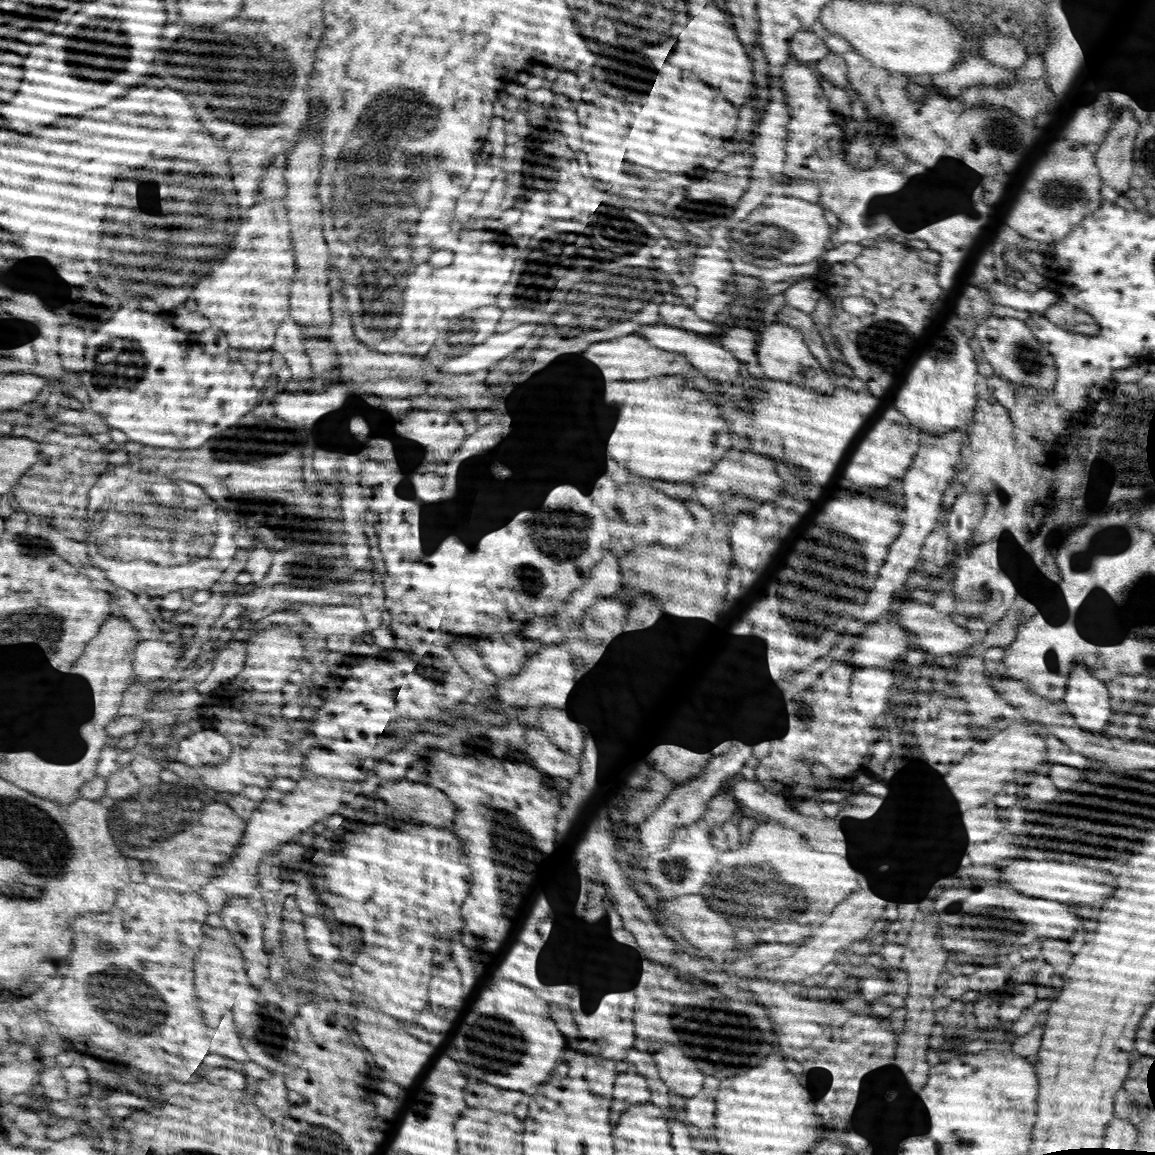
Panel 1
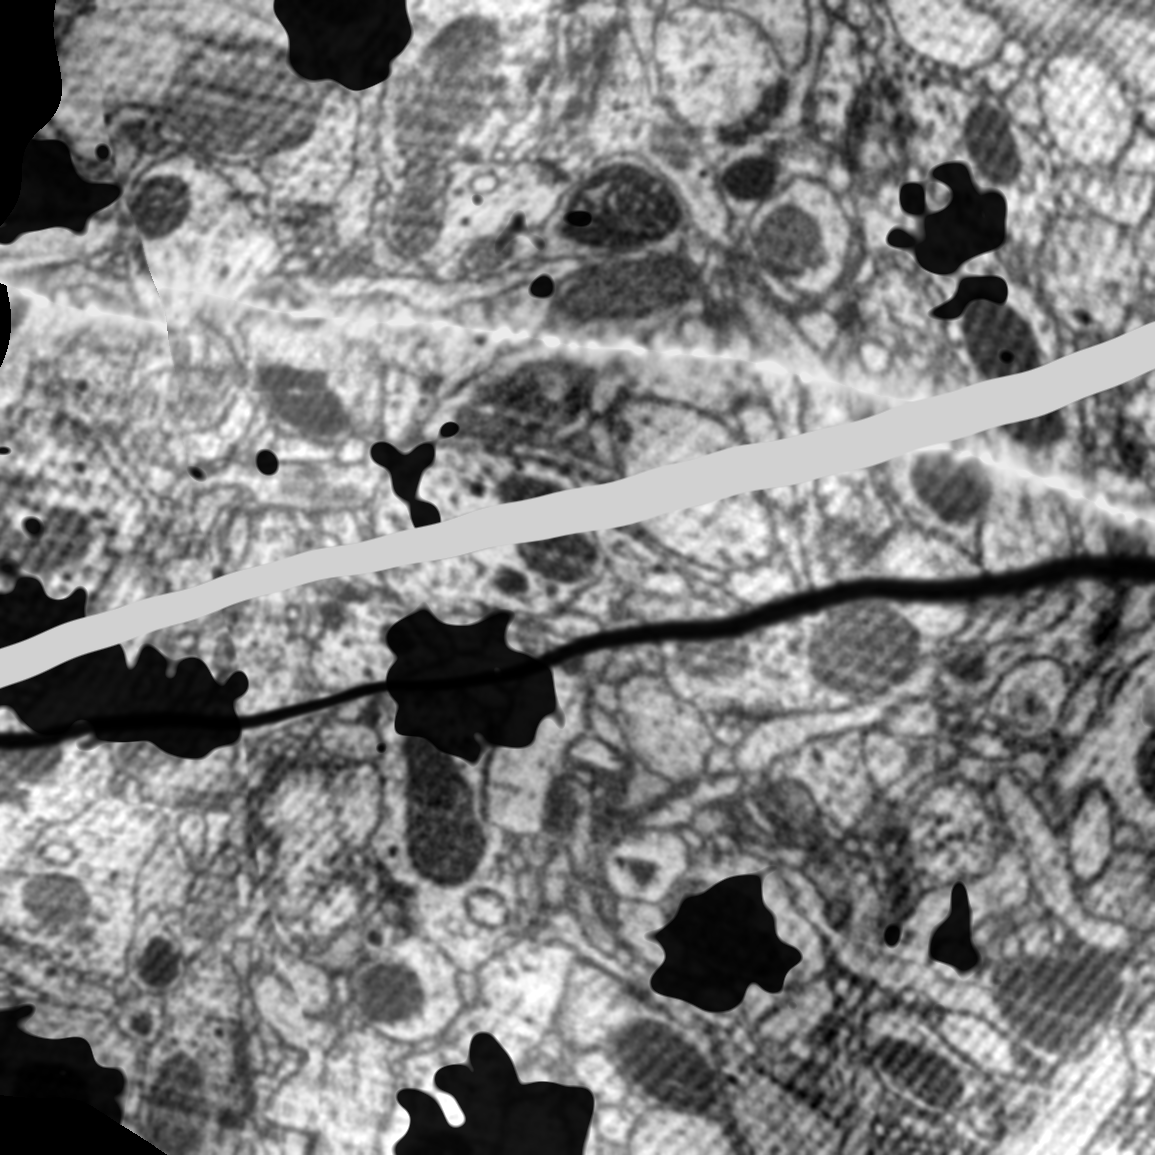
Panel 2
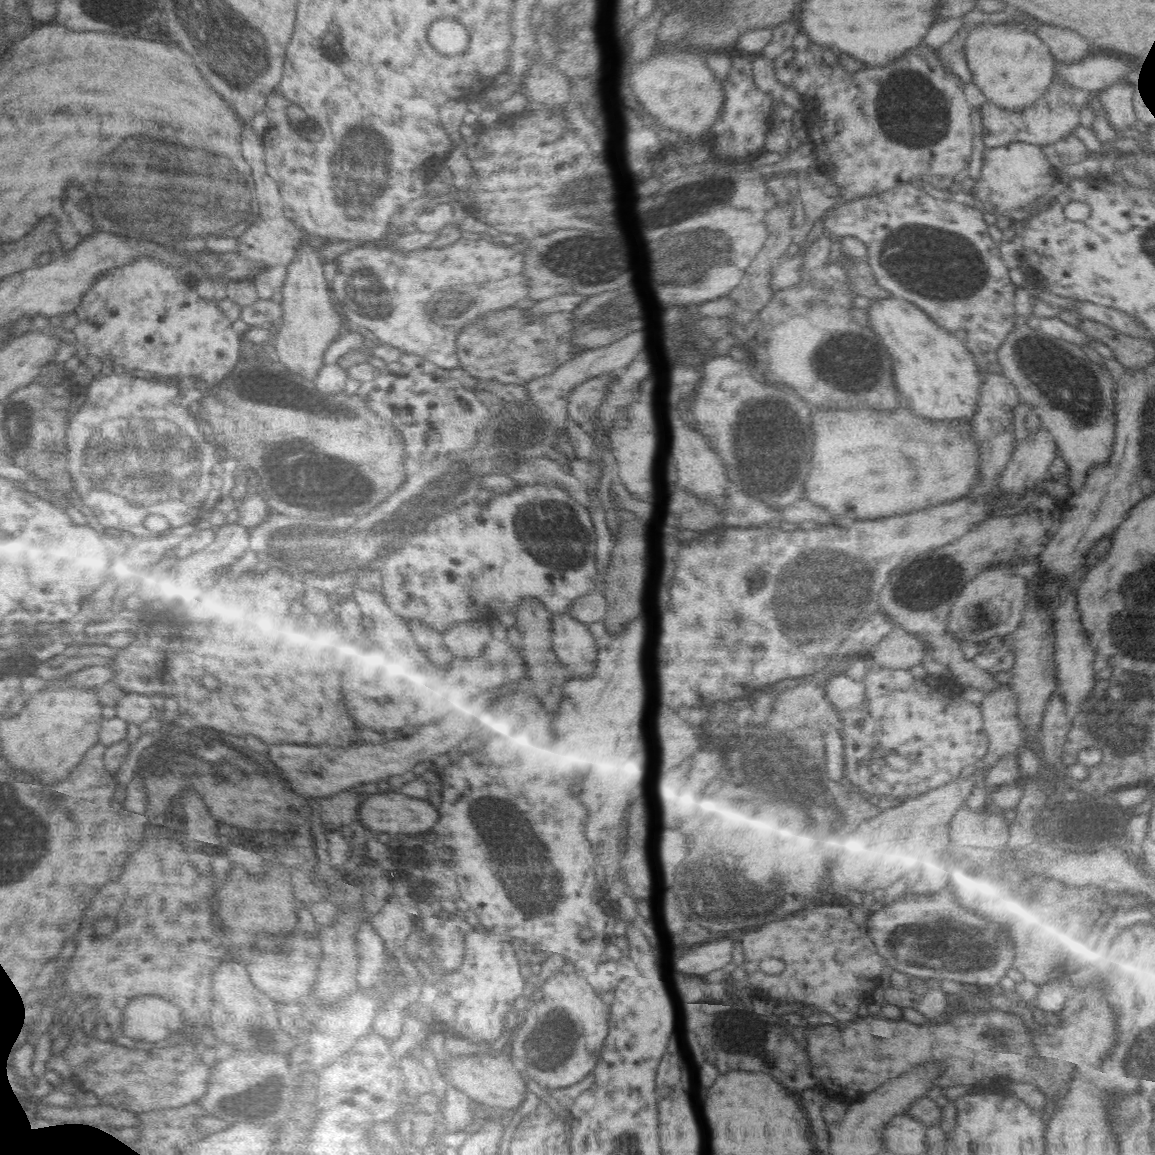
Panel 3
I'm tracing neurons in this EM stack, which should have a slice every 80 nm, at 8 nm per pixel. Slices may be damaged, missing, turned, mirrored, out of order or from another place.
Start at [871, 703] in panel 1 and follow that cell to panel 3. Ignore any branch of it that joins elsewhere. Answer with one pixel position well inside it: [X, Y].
[846, 694]

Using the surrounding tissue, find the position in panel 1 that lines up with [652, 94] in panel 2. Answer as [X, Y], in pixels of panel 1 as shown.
[587, 171]

